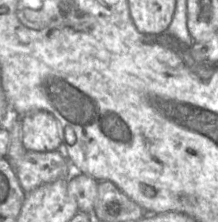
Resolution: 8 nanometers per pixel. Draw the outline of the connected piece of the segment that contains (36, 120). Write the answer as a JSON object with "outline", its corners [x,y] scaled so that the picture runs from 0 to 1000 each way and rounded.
{"outline":[[[147,500],[92,523],[92,545],[101,640],[119,680],[248,680],[289,640],[275,559],[225,505]]]}

